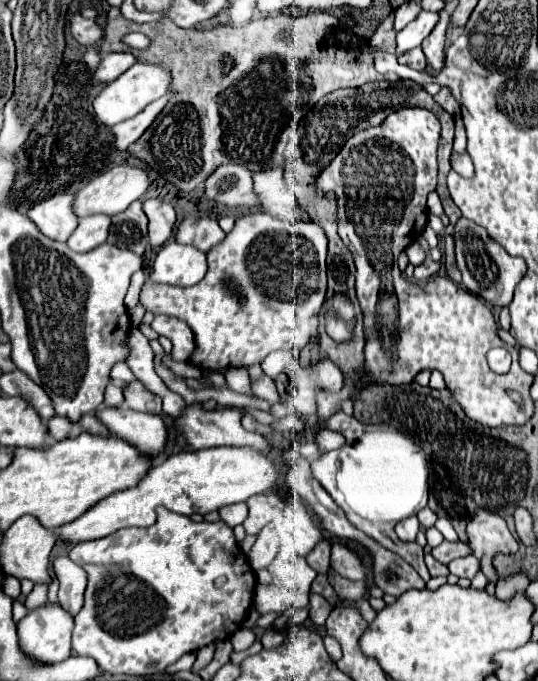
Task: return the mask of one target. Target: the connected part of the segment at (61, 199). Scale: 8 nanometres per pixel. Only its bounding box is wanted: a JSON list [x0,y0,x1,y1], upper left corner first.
[28,192,78,242]

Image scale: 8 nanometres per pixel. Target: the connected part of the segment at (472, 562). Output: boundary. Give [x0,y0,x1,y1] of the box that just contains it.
[448,556,480,578]

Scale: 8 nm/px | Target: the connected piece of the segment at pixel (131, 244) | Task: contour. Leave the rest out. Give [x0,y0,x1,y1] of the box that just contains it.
[108,202,148,256]

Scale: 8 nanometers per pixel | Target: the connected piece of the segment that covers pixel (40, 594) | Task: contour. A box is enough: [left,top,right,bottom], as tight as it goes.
[26,584,48,610]

